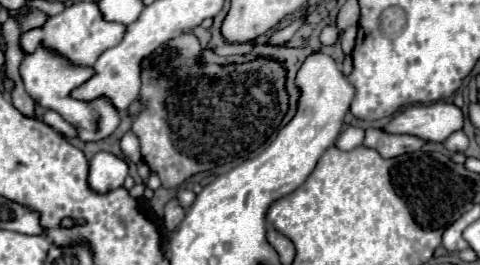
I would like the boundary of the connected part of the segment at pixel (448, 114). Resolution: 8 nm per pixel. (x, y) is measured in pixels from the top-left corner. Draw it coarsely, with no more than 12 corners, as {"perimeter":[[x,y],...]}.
{"perimeter":[[454,103],[398,111],[382,129],[444,141],[462,129]]}

